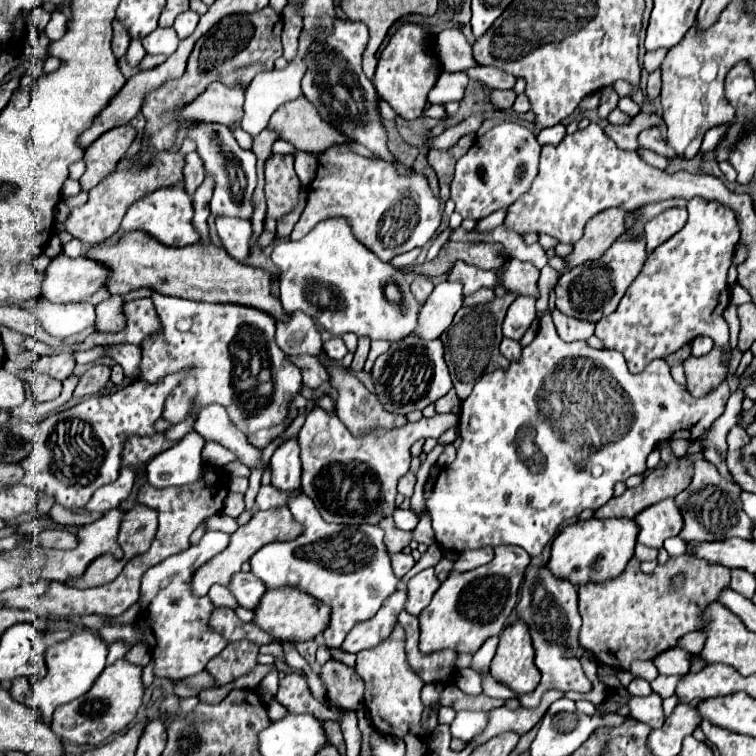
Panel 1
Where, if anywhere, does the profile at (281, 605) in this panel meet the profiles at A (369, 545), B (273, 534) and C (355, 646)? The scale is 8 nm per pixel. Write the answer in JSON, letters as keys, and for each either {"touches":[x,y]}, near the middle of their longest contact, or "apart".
{"A":{"touches":[311,597]},"B":"apart","C":"apart"}

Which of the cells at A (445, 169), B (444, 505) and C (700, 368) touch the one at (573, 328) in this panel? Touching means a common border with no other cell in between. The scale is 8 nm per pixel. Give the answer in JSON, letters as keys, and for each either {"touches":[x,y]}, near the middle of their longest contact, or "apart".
{"A":"apart","B":{"touches":[559,334]},"C":"apart"}

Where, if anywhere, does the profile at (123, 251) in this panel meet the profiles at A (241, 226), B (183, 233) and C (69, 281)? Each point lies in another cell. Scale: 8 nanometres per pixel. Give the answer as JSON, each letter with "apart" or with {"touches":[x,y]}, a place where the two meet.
{"A":{"touches":[231,256]},"B":{"touches":[151,237]},"C":{"touches":[103,263]}}

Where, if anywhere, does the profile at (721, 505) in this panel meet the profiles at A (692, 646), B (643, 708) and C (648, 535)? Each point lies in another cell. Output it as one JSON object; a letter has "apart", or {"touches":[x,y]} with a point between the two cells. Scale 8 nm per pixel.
{"A":"apart","B":"apart","C":{"touches":[681,515]}}

